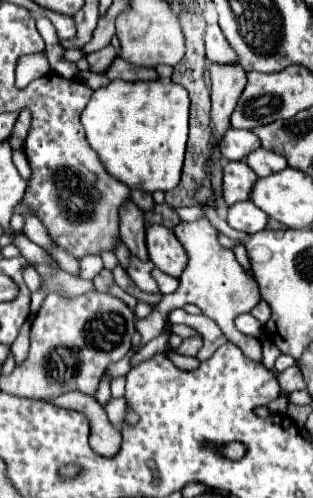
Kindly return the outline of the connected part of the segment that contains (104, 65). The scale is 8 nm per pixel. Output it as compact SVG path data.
M108 45L100 51L91 53L86 57L86 59L89 63L90 71L92 71L92 73L100 73L100 75L102 75L116 56L117 53L114 47L112 45Z

